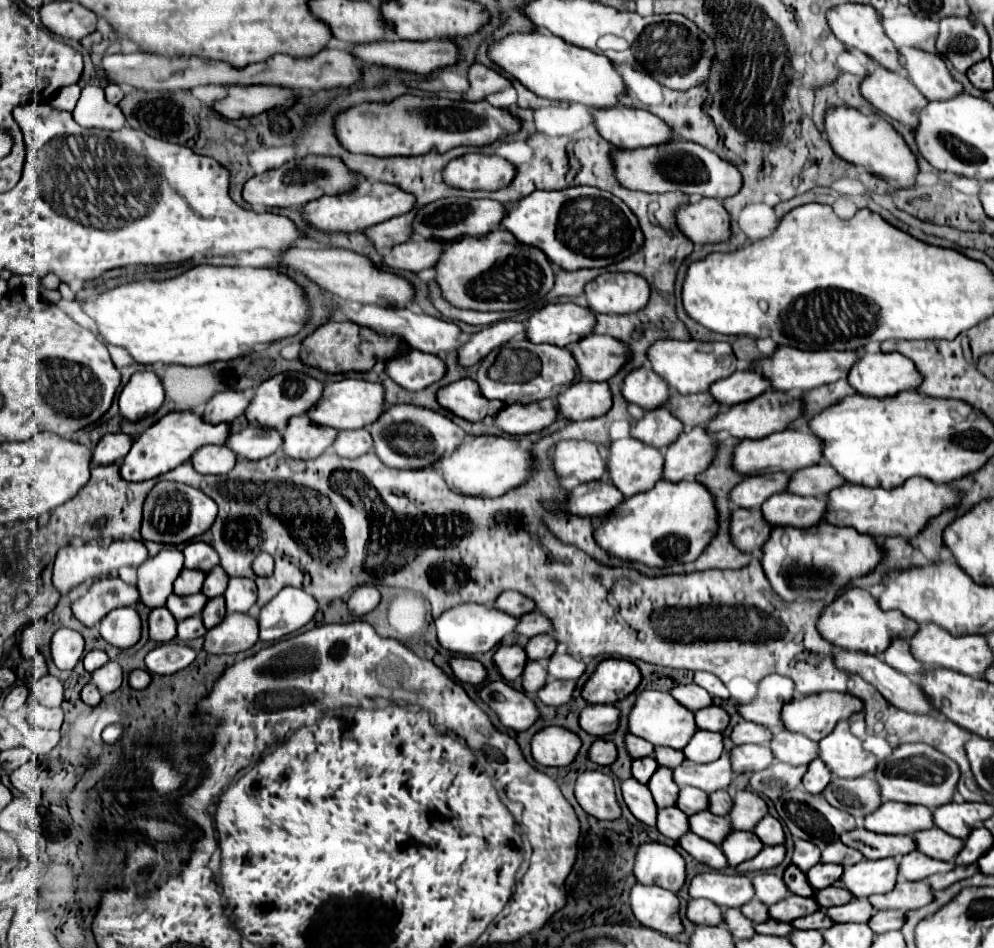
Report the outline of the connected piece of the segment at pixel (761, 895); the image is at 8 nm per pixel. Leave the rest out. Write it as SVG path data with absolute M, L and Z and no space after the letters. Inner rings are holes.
M760 872L752 878L754 890L756 890L756 898L762 900L766 906L776 904L778 900L782 900L788 894L788 888L784 884L784 880L772 872Z

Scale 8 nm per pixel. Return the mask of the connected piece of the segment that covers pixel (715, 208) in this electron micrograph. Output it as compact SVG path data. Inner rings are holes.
M702 198L698 204L684 204L676 220L680 230L696 244L718 244L730 238L730 214L720 200Z

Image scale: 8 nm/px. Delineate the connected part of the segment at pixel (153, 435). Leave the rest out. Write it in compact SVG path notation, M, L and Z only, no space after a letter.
M190 410L170 412L164 418L160 418L154 426L150 426L140 438L136 438L132 450L120 464L120 474L124 480L130 482L156 478L190 460L192 452L196 452L198 448L206 444L224 444L228 436L230 436L230 424L208 424L200 414L194 414Z

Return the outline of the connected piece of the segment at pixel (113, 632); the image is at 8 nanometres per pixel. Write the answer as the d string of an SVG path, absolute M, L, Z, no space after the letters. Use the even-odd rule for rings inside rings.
M116 608L100 622L102 638L116 648L132 648L142 634L142 622L136 608Z

